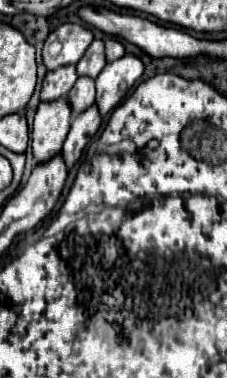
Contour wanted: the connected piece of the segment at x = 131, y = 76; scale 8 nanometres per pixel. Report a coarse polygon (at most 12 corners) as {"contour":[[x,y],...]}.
{"contour":[[134,54],[108,62],[96,78],[106,116],[144,72]]}

